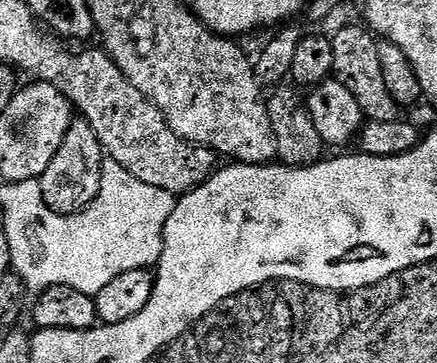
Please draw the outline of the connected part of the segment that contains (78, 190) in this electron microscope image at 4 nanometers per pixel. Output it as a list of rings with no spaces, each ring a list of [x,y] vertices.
[[[83,120],[73,121],[54,160],[50,160],[50,168],[38,180],[48,207],[55,214],[81,214],[98,196],[105,161],[106,155],[94,128]]]

